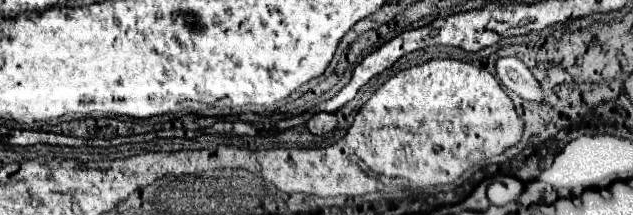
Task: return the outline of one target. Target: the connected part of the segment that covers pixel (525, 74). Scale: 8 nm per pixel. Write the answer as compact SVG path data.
M499 57L495 61L495 69L497 69L499 81L507 89L515 91L519 97L527 97L527 101L535 101L535 103L543 101L539 81L531 75L531 71L525 67L525 63L521 59Z

